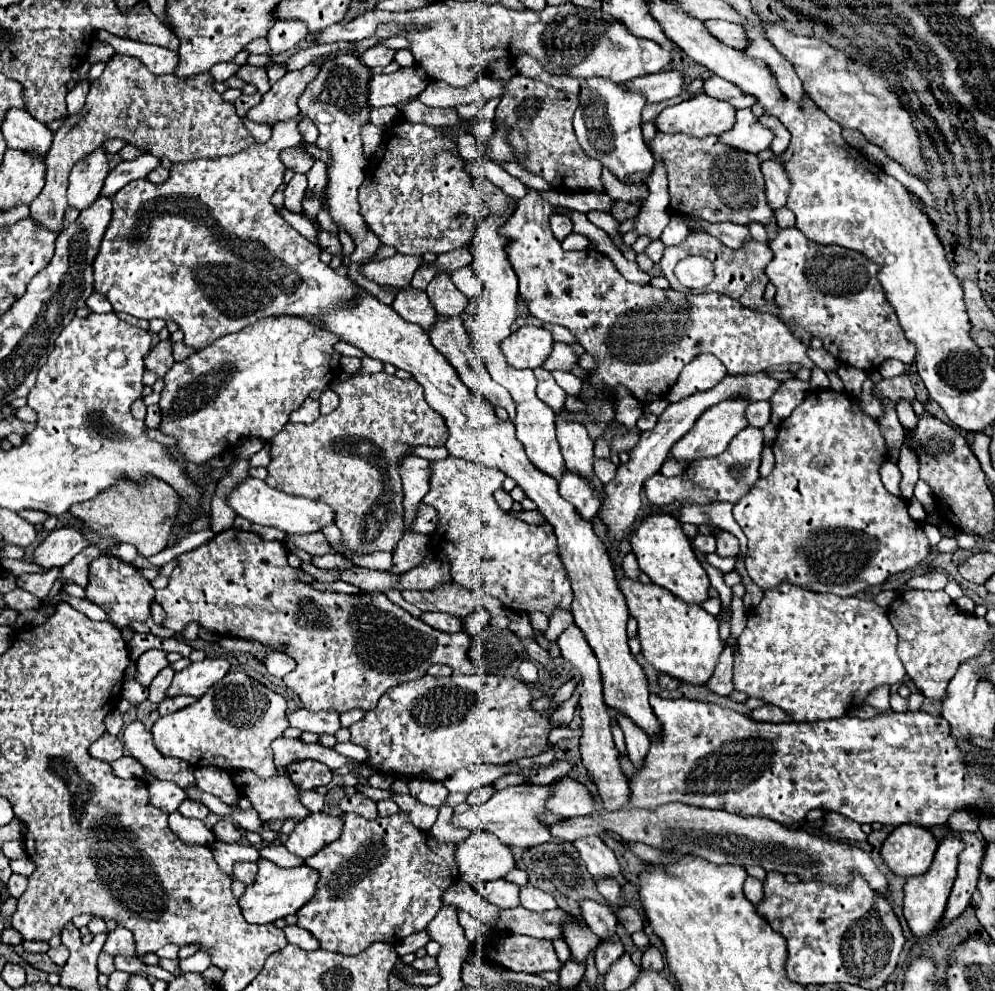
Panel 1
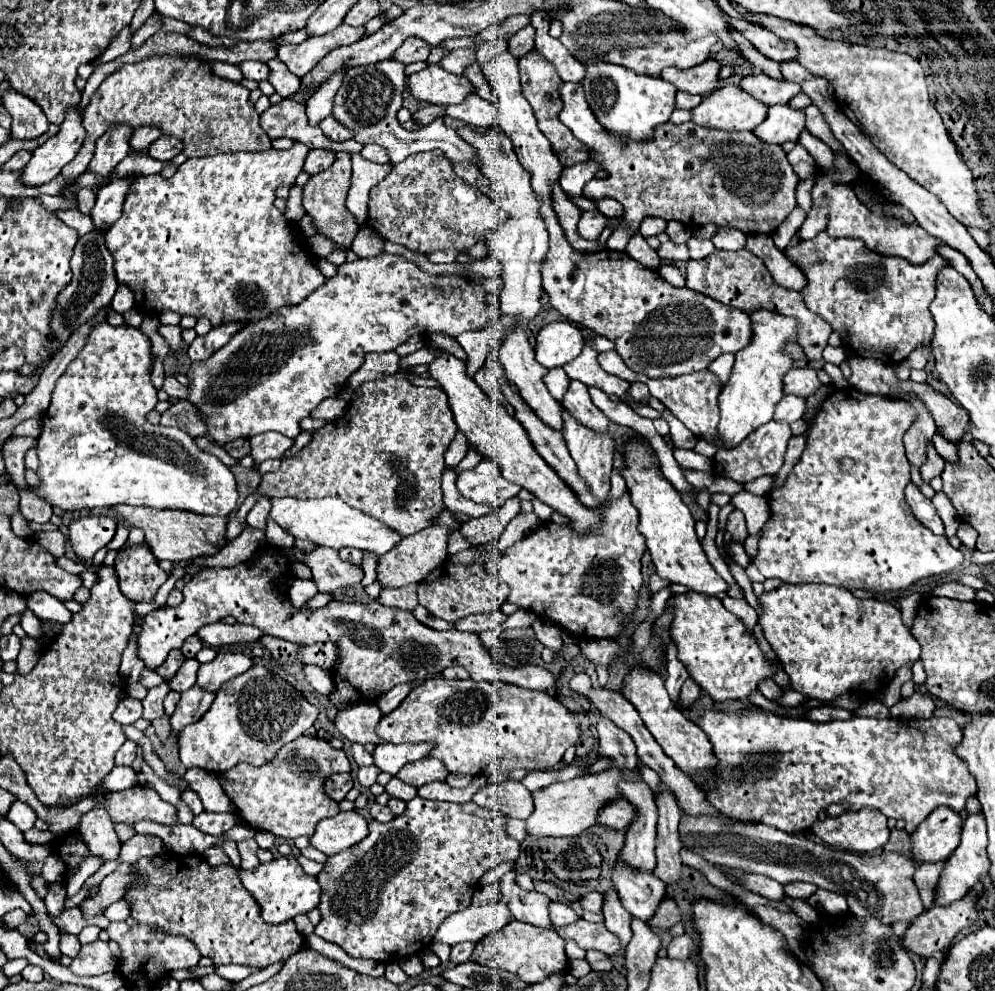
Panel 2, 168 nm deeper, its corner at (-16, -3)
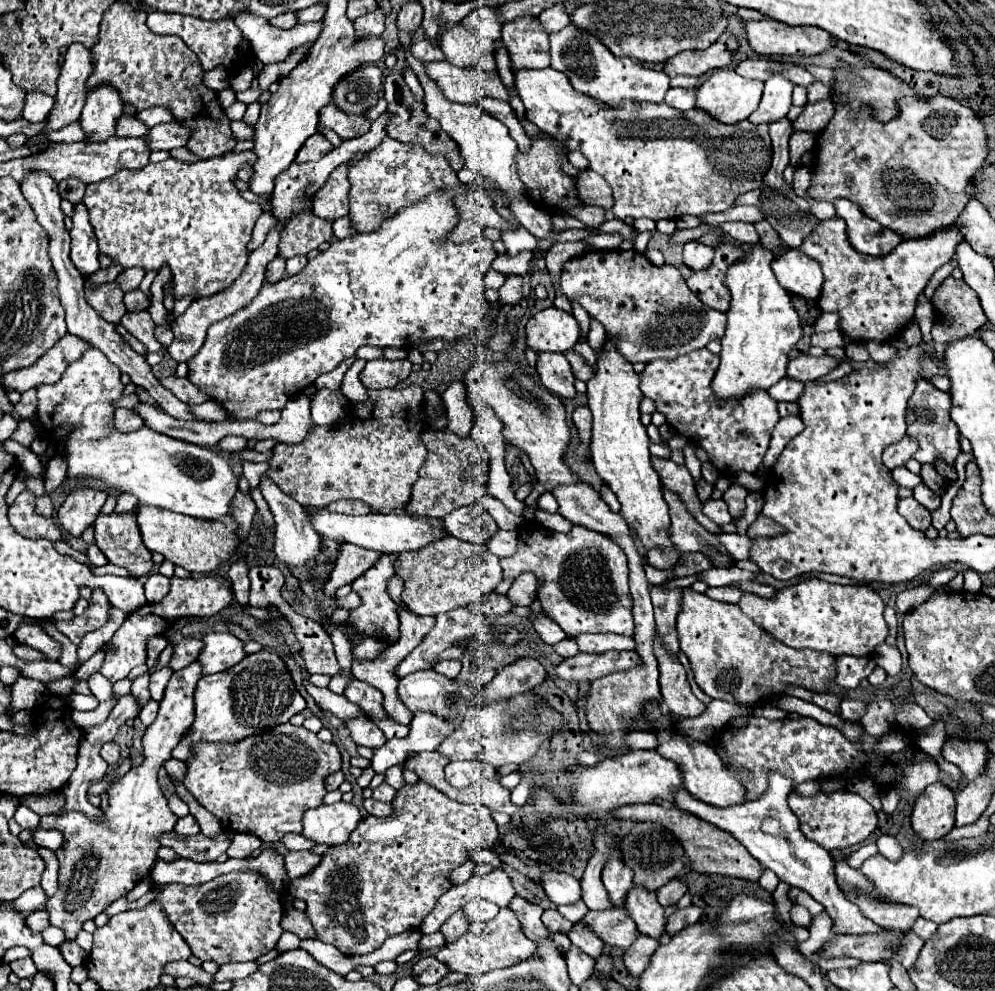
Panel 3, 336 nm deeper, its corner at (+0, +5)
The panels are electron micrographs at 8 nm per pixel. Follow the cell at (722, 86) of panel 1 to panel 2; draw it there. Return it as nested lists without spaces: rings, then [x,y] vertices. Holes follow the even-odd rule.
[[[766,74],[744,76],[740,80],[740,88],[744,92],[752,94],[754,98],[760,98],[760,102],[764,102],[766,106],[788,104],[788,100],[792,100],[796,94],[800,94],[798,84],[778,82],[778,80],[772,80],[770,76],[766,76]]]

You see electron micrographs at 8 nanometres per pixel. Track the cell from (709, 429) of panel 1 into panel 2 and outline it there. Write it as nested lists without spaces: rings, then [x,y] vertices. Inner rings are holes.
[[[758,310],[752,314],[754,334],[746,348],[736,352],[736,364],[732,368],[732,376],[724,390],[718,396],[720,406],[720,424],[716,440],[700,438],[694,446],[694,452],[712,458],[720,448],[736,448],[752,430],[772,420],[776,404],[782,400],[782,376],[792,368],[794,360],[782,354],[782,346],[786,340],[796,340],[796,320],[780,314],[772,314],[766,310]]]

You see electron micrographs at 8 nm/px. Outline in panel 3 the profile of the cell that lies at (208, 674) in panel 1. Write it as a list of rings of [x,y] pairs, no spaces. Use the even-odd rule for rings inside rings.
[[[210,632],[204,642],[206,646],[198,656],[198,662],[204,666],[204,674],[224,672],[246,656],[244,642],[230,632]]]

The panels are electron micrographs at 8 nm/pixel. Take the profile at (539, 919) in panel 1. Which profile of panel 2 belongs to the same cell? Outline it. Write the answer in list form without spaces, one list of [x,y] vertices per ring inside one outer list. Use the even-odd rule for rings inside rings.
[[[576,920],[568,926],[550,926],[564,940],[574,940],[584,950],[600,950],[608,956],[620,950],[618,938],[606,930],[604,924],[592,924],[586,920]]]

